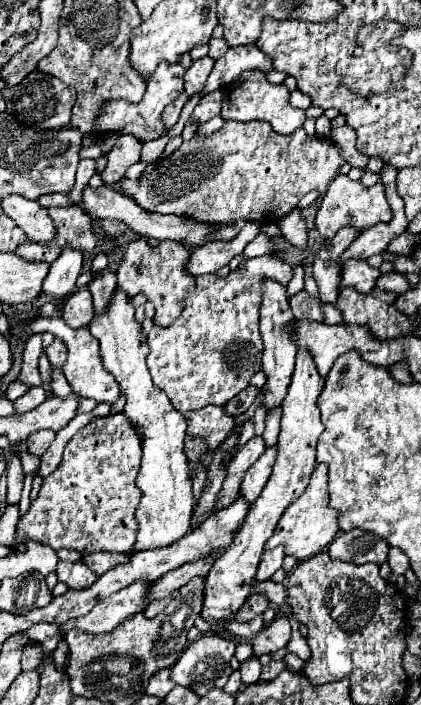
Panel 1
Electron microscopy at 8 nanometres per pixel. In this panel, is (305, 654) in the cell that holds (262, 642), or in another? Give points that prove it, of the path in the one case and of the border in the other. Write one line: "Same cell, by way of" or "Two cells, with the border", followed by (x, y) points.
Two cells, with the border (285, 648), (287, 643), (289, 643), (292, 634), (292, 628), (288, 616)

